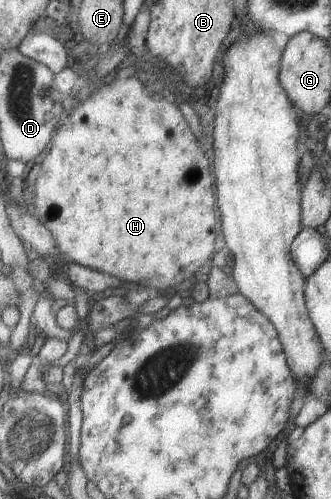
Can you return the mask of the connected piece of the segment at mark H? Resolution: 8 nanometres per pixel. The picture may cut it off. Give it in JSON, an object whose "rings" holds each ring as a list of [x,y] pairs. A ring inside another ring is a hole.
{"rings":[[[131,76],[126,79],[115,78],[107,85],[93,88],[89,97],[78,100],[75,110],[69,116],[64,117],[64,123],[56,131],[36,179],[33,211],[45,228],[53,233],[59,245],[59,251],[66,255],[69,261],[110,275],[120,282],[135,283],[150,290],[157,288],[161,293],[165,293],[166,290],[171,291],[177,283],[195,275],[195,272],[205,263],[210,263],[214,255],[215,237],[217,237],[215,193],[211,189],[213,180],[209,172],[209,163],[201,150],[201,143],[193,136],[189,125],[179,111],[173,102],[165,100],[157,92],[152,92],[147,84]]]}

